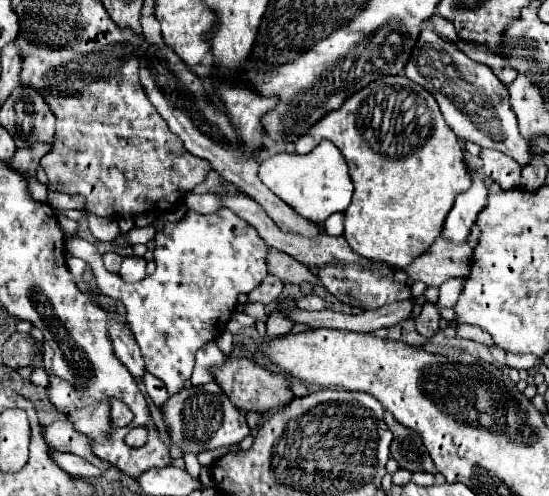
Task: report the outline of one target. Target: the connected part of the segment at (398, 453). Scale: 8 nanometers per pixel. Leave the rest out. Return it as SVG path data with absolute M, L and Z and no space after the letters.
M388 411L384 415L384 421L388 425L388 429L392 431L394 439L392 439L392 457L398 461L398 465L402 469L408 471L428 471L436 475L436 467L428 455L428 451L424 449L424 443L420 439L420 435L404 425L400 425Z

